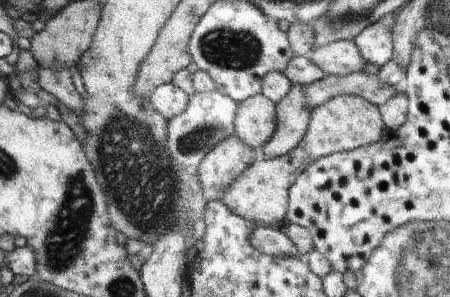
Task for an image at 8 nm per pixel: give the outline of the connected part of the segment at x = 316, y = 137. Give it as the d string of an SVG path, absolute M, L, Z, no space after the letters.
M340 95L318 105L310 114L308 129L290 153L252 162L226 187L220 201L236 215L264 226L282 226L288 207L290 187L306 167L321 157L376 143L386 130L379 107L354 95Z

